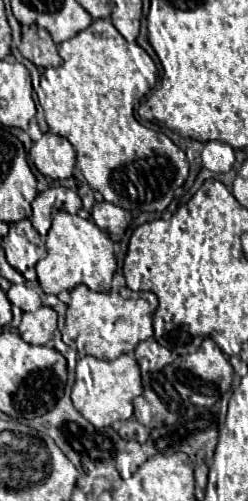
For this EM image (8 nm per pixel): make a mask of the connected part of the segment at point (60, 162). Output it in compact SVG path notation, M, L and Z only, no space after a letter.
M47 132L47 134L43 134L43 138L33 142L29 156L31 156L35 168L47 178L67 180L73 174L75 150L67 138Z

